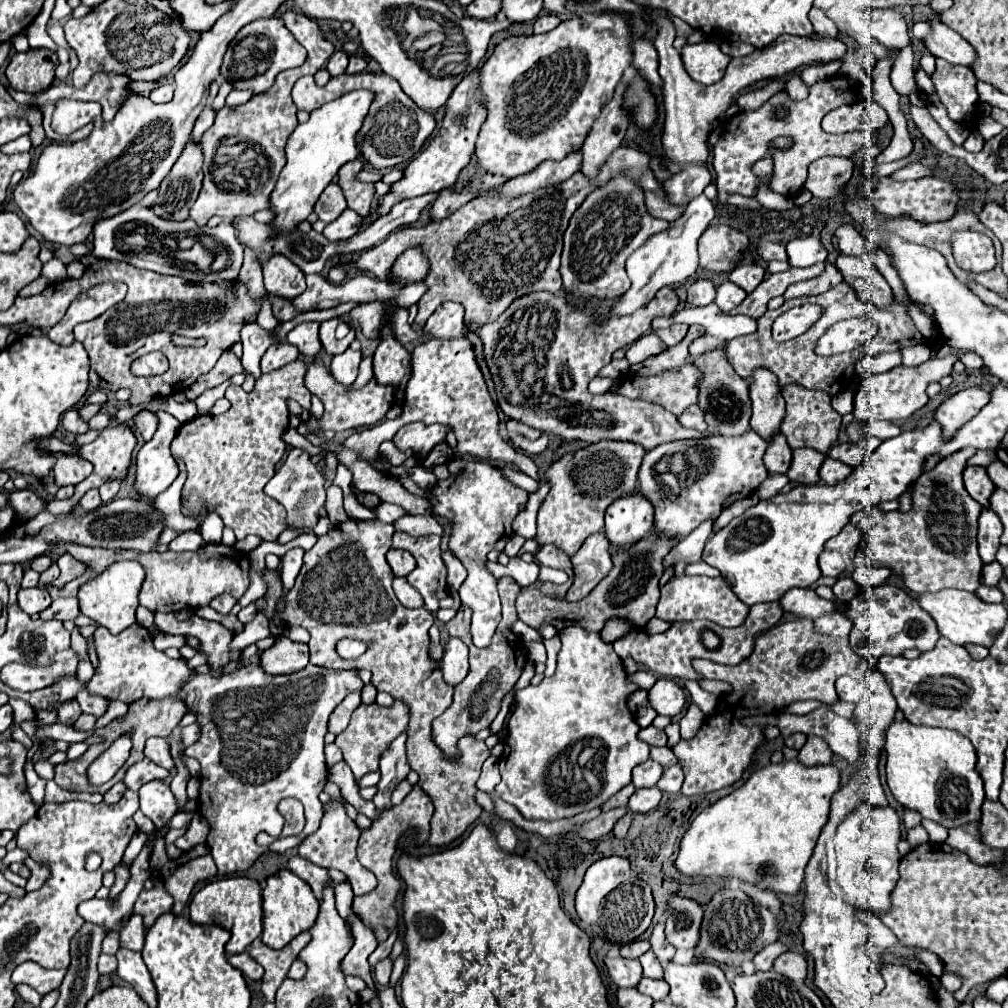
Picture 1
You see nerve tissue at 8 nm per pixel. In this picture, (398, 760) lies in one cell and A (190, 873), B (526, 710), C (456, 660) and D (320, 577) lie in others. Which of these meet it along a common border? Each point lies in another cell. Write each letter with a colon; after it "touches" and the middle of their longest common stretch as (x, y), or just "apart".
A: apart
B: apart
C: apart
D: touches (406, 750)

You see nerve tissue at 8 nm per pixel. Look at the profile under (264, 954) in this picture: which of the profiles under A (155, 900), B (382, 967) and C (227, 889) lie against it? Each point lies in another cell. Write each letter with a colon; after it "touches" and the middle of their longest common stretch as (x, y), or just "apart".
A: apart
B: apart
C: touches (252, 941)

